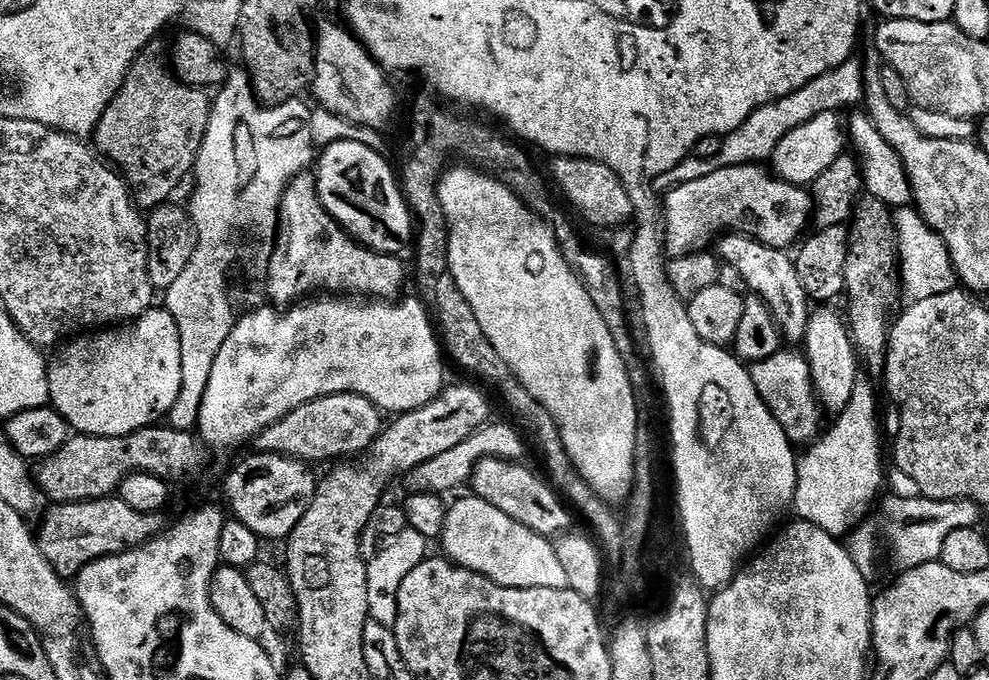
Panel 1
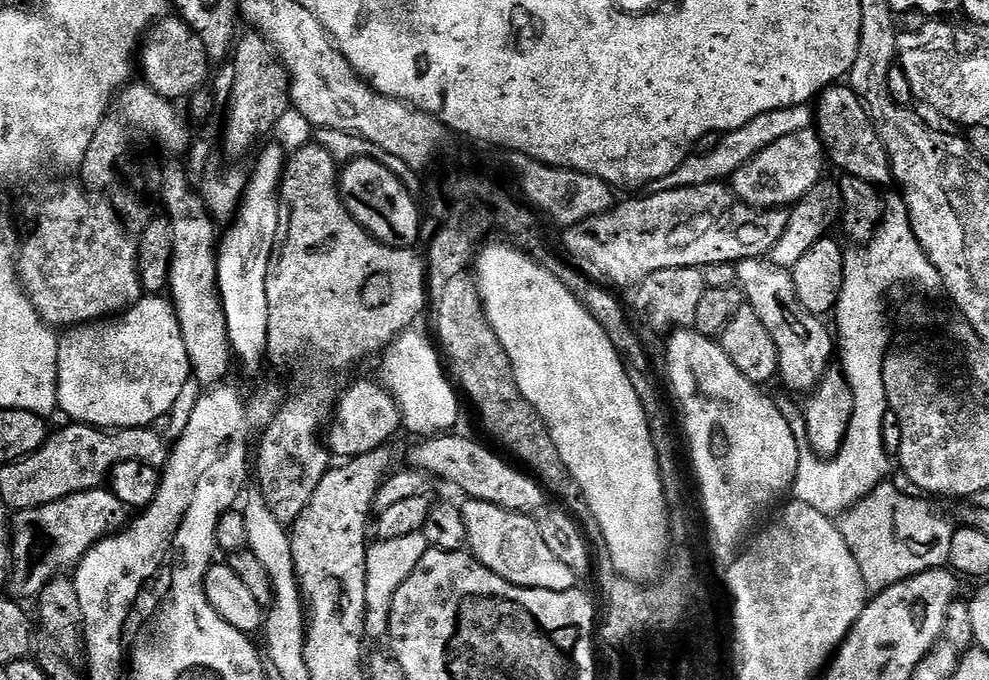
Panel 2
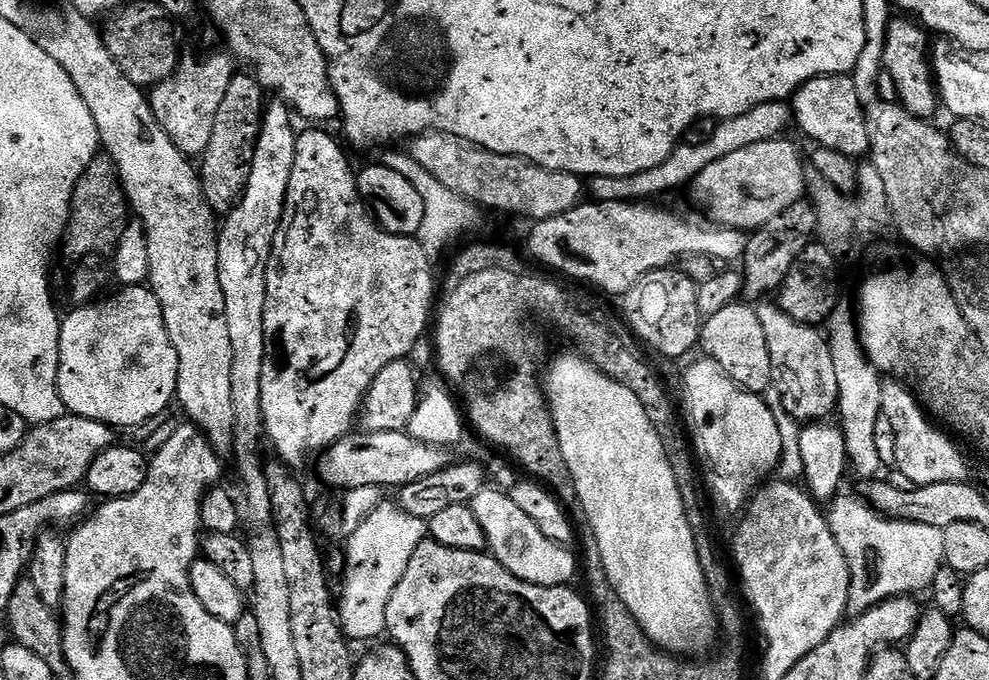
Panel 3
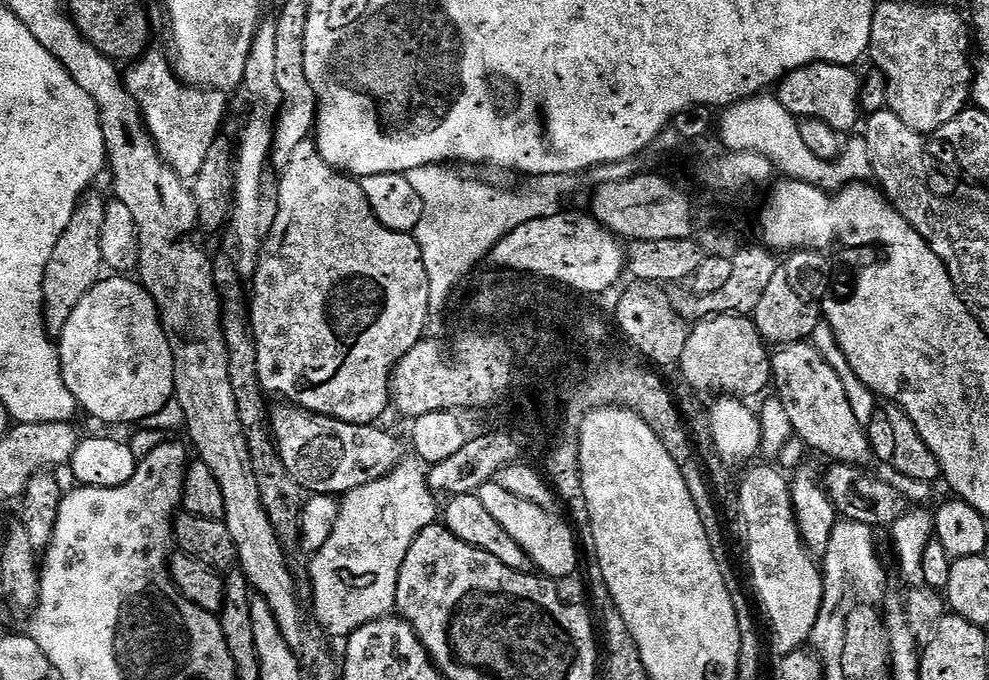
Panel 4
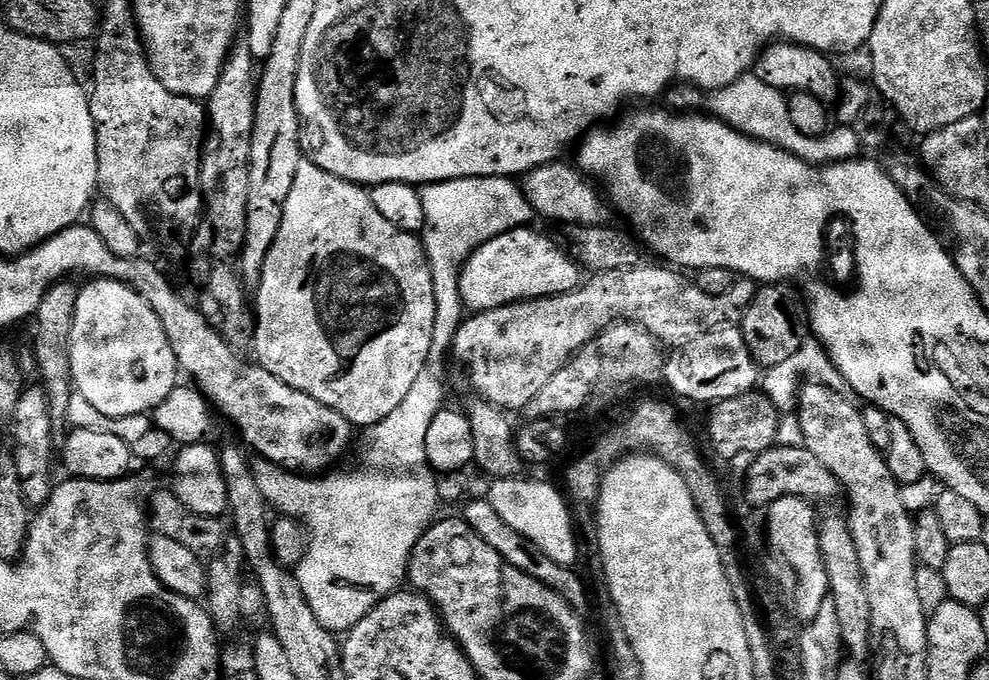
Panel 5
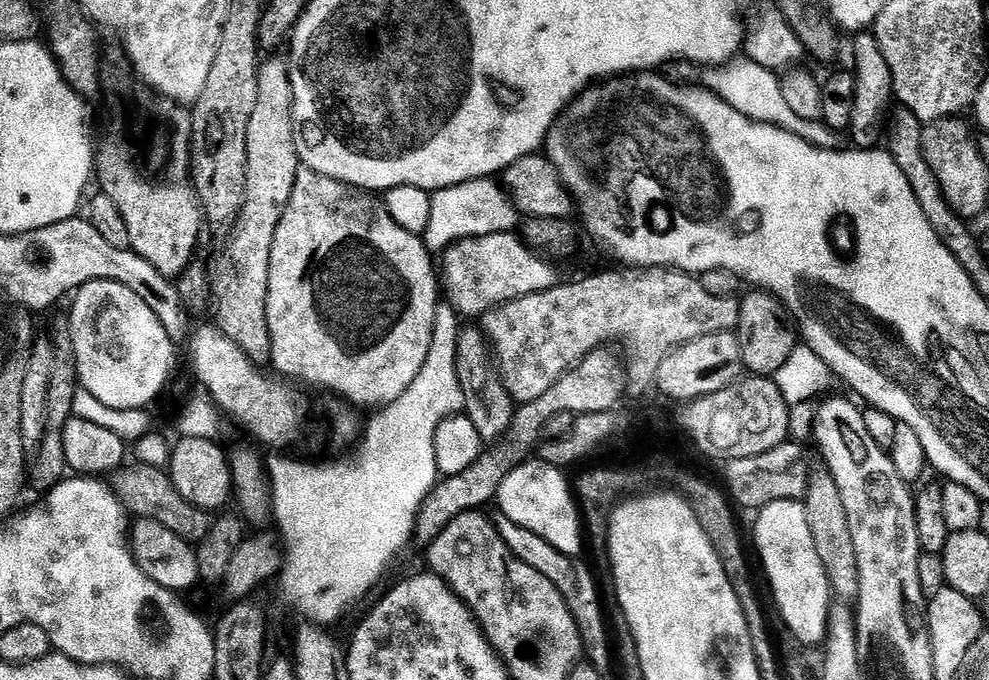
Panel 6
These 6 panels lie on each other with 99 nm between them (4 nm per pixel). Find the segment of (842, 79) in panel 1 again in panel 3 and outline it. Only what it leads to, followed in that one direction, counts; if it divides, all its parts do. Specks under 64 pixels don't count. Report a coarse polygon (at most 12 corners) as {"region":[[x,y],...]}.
{"region":[[783,100],[721,120],[705,140],[681,143],[658,166],[593,176],[593,201],[648,202],[793,123]]}

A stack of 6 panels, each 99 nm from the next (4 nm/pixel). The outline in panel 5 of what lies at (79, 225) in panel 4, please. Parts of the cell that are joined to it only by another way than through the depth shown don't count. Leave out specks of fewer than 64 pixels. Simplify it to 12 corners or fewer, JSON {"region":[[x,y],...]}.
{"region":[[80,288],[46,290],[34,317],[36,362],[59,418],[74,398],[70,330]]}

